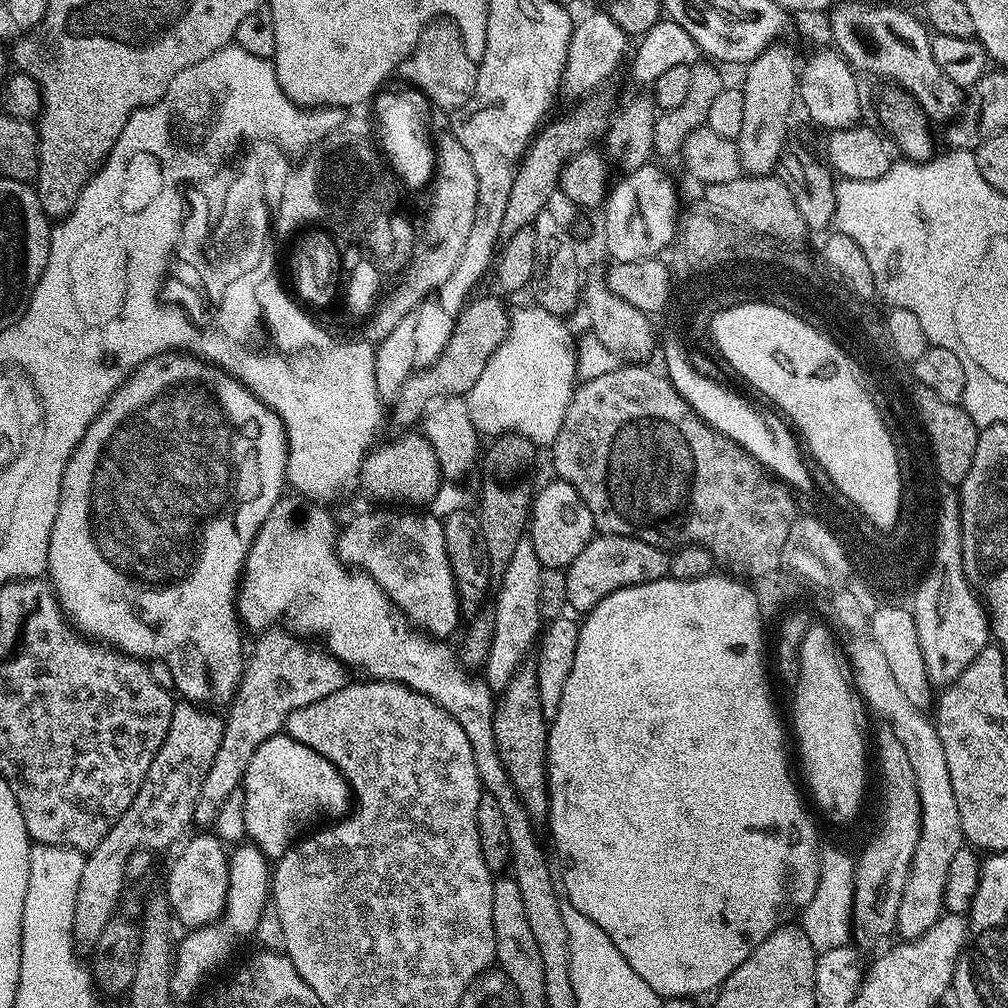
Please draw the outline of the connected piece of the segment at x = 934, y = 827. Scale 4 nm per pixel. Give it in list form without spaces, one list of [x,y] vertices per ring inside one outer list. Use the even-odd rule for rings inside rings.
[[[857,635],[855,638],[849,639],[849,644],[846,644],[846,660],[850,665],[850,680],[854,685],[855,691],[858,693],[859,699],[864,700],[877,712],[880,716],[885,716],[887,727],[894,730],[894,734],[898,734],[898,740],[902,742],[902,747],[906,750],[907,757],[910,758],[910,766],[914,770],[914,782],[918,786],[918,802],[920,803],[920,837],[918,838],[918,846],[914,850],[914,858],[910,862],[910,874],[906,878],[906,890],[902,894],[902,903],[898,906],[898,918],[896,919],[896,932],[903,937],[904,940],[913,940],[918,938],[926,930],[930,930],[930,926],[934,926],[934,922],[938,922],[942,913],[945,911],[944,906],[944,891],[946,890],[946,874],[950,870],[950,858],[954,858],[954,854],[958,854],[958,850],[965,847],[966,841],[964,838],[964,831],[960,825],[958,818],[958,802],[954,799],[954,785],[950,782],[950,769],[946,767],[946,754],[942,751],[942,738],[938,738],[936,733],[936,725],[931,719],[928,720],[921,709],[914,706],[914,702],[910,702],[910,698],[906,698],[906,694],[902,694],[902,690],[898,686],[898,682],[894,682],[894,674],[890,674],[890,665],[886,663],[886,657],[882,655],[882,650],[878,647],[878,642],[874,642],[867,635]]]

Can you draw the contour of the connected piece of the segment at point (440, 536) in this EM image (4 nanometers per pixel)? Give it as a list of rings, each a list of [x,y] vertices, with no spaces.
[[[428,510],[398,511],[402,512],[364,512],[354,517],[345,528],[343,525],[339,529],[336,552],[345,564],[372,578],[420,631],[437,638],[448,638],[456,627],[461,627],[462,613],[450,558],[446,554],[443,519]]]

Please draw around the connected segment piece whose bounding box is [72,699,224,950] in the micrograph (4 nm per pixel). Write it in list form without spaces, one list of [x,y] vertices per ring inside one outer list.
[[[186,699],[173,703],[170,730],[166,730],[166,738],[158,754],[154,754],[154,762],[150,762],[150,770],[146,770],[146,778],[134,802],[130,802],[102,842],[86,853],[82,879],[78,882],[78,898],[74,898],[72,927],[72,939],[81,949],[95,949],[98,938],[102,938],[102,930],[117,915],[116,906],[126,887],[125,867],[130,856],[144,849],[159,854],[175,840],[183,841],[193,827],[198,790],[202,790],[202,782],[206,782],[206,774],[210,774],[214,754],[218,754],[224,733],[224,720],[206,709]]]

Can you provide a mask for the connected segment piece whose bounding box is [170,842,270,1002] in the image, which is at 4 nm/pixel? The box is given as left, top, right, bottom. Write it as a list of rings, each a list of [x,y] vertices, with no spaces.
[[[251,842],[241,843],[231,849],[228,857],[228,897],[224,913],[214,924],[207,924],[201,928],[193,928],[181,935],[174,948],[172,961],[172,977],[170,978],[170,990],[172,997],[177,1002],[188,1000],[204,984],[207,976],[212,976],[232,956],[232,951],[243,942],[247,936],[251,937],[256,931],[258,922],[262,918],[264,909],[270,904],[270,860],[264,852]]]

